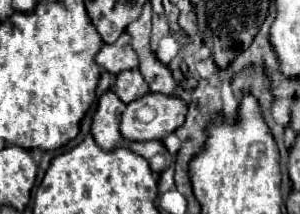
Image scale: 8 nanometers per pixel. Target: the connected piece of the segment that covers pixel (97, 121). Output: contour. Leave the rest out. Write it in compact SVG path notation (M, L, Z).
M113 89L105 91L97 103L97 111L93 115L91 135L95 137L97 145L101 149L115 149L123 143L123 137L119 133L121 113L125 111L125 103L115 95Z

